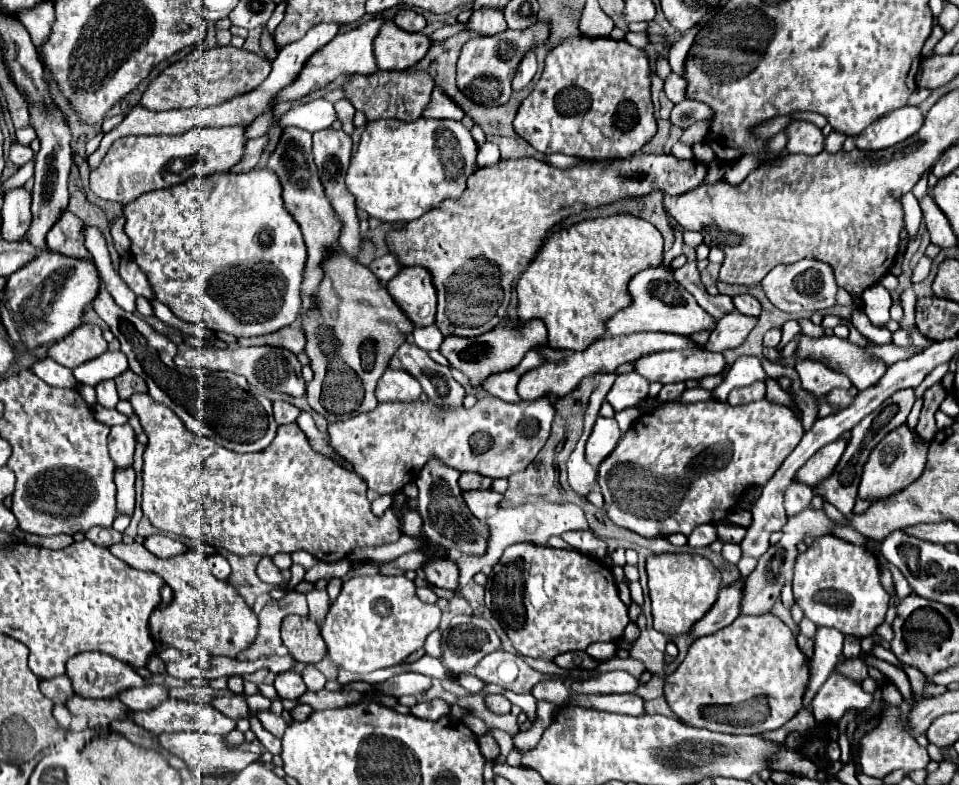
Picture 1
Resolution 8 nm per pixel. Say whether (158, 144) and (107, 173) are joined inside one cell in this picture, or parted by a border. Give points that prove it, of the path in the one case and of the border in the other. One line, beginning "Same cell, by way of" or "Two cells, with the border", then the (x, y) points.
Same cell, by way of (134, 163)

